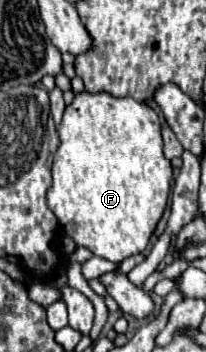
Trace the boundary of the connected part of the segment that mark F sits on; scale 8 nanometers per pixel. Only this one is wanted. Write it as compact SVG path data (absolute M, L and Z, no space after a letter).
M78 93L66 107L58 127L60 147L52 163L52 187L46 193L50 211L58 217L60 231L74 239L76 245L90 249L94 255L108 261L122 261L142 253L166 209L172 165L162 153L160 117L158 113L130 97L114 99L112 95Z

